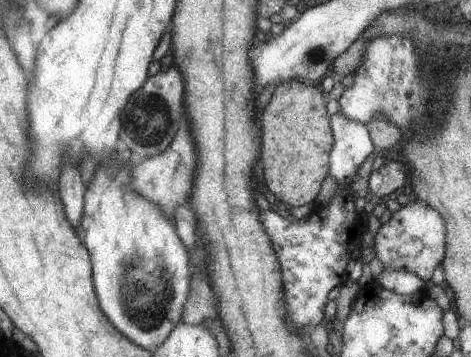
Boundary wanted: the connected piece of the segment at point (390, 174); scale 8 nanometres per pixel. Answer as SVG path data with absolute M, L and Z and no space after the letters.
M387 161L368 176L368 193L381 201L397 188L406 188L405 170L399 161Z

